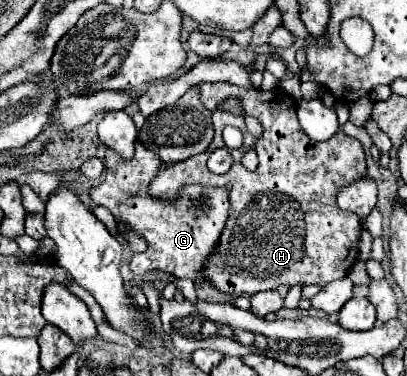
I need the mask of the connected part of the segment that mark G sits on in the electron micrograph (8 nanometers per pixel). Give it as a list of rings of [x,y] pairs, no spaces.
[[[136,142],[136,154],[132,162],[124,162],[116,152],[108,150],[104,180],[98,186],[92,186],[88,190],[94,204],[104,206],[112,212],[116,222],[126,224],[132,232],[142,236],[148,244],[144,252],[134,255],[130,262],[133,273],[143,276],[151,270],[164,270],[170,272],[176,278],[192,278],[202,280],[202,264],[208,258],[208,254],[214,250],[224,222],[226,214],[230,210],[228,204],[228,190],[218,188],[204,188],[204,186],[186,186],[182,198],[176,204],[160,202],[150,198],[148,184],[152,176],[160,168],[160,158],[152,154],[152,150],[146,150],[140,142]]]

